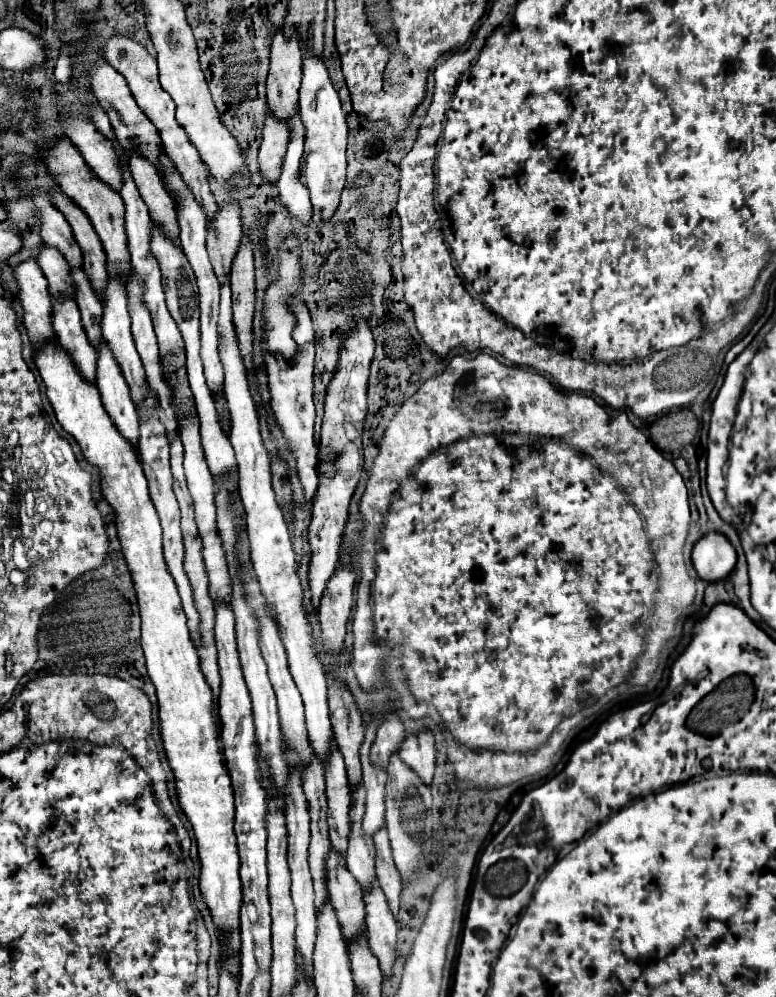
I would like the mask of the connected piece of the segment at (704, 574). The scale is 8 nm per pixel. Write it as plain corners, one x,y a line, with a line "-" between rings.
706,533
692,551
692,563
702,581
720,581
736,567
736,551
720,533

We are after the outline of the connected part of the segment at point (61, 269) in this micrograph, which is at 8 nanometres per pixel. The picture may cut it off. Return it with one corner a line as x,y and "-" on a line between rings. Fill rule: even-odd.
42,245
40,253
36,257
44,277
48,279
48,287
52,295
72,295
72,279
68,273
68,261
64,259
64,255
60,255
58,249
50,247
50,245

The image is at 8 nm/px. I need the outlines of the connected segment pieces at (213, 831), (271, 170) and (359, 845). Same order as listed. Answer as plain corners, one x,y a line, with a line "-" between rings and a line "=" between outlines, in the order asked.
46,341
34,349
34,363
44,379
46,395
54,407
58,423
76,439
84,457
100,469
104,499
116,511
118,537
138,595
142,617
142,649
148,675
158,695
162,741
168,763
174,771
180,807
192,823
198,843
198,855
202,863
200,891
214,917
214,925
226,933
226,953
230,955
228,969
232,973
240,973
236,953
240,951
238,913
242,905
242,887
238,877
240,859
234,833
234,793
226,763
220,753
220,723
216,719
214,695
202,675
200,659
186,627
176,585
164,565
162,527
148,495
148,485
136,447
130,441
124,441
122,433
102,407
98,387
82,377
66,349
=
266,111
266,121
262,129
262,143
258,149
258,165
266,181
276,181
280,177
280,163
288,145
288,125
278,119
272,111
=
360,787
356,791
356,797
352,799
352,837
346,853
346,867
360,883
362,891
366,893
376,881
376,871
374,871
376,851
374,851
374,843
362,837
362,831
360,831
362,815
364,815
364,789

